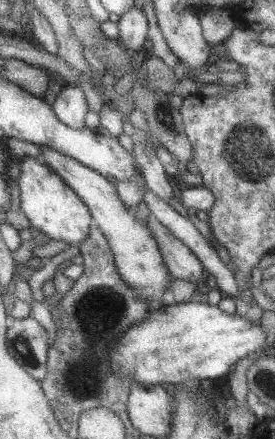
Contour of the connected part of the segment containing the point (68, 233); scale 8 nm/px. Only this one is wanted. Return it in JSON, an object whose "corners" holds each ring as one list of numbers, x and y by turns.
{"corners":[[25,155,21,157,18,168,19,205,27,221,49,240,63,241,70,245,81,243,88,236,92,222,88,207,48,165,38,159]]}

